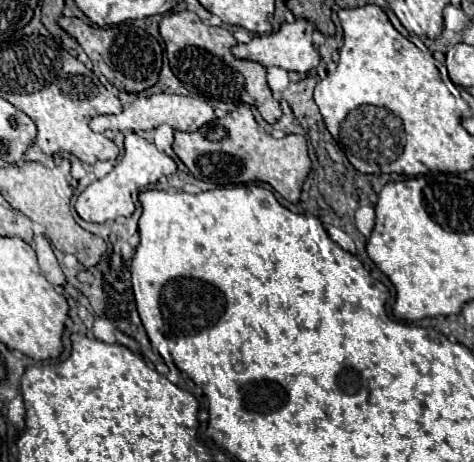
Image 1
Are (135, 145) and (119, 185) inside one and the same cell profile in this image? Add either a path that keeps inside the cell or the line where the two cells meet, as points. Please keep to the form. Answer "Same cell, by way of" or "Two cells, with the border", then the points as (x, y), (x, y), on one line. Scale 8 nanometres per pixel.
Same cell, by way of (125, 165)

